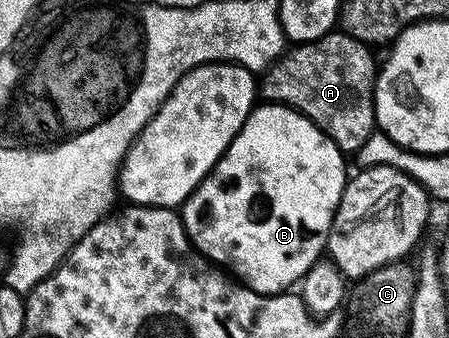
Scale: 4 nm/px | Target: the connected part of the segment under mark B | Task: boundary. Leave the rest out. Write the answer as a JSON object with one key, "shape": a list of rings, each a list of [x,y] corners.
{"shape":[[[262,102],[260,105],[254,106],[253,111],[247,117],[247,121],[231,141],[229,148],[222,153],[221,160],[210,169],[203,182],[189,194],[189,198],[185,200],[180,208],[179,214],[182,223],[185,224],[185,232],[189,234],[189,240],[193,242],[194,248],[200,251],[209,262],[217,264],[222,269],[228,269],[244,286],[249,287],[252,291],[257,291],[261,295],[279,295],[288,292],[292,288],[289,287],[292,283],[293,286],[300,284],[301,278],[316,265],[318,259],[322,258],[323,252],[326,250],[331,221],[335,217],[337,206],[343,197],[343,189],[347,182],[345,159],[346,156],[337,148],[335,141],[326,137],[301,112],[293,107],[287,107],[283,103]]]}

